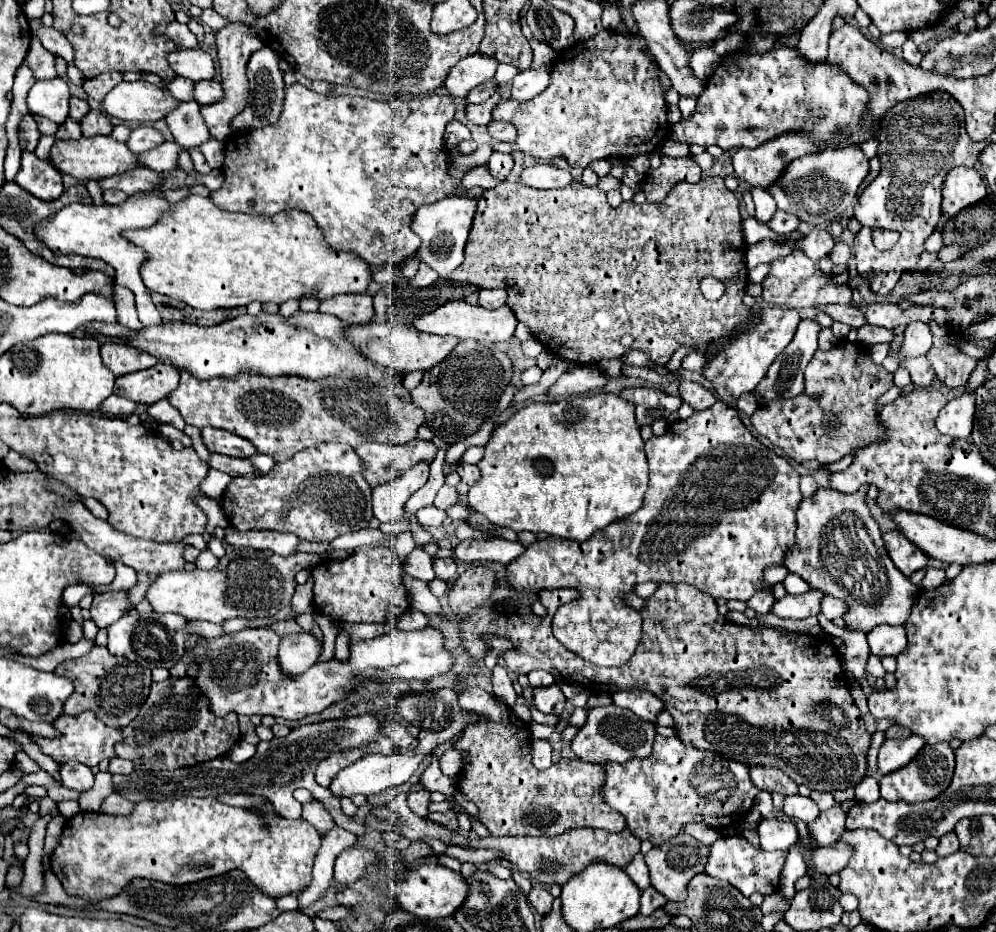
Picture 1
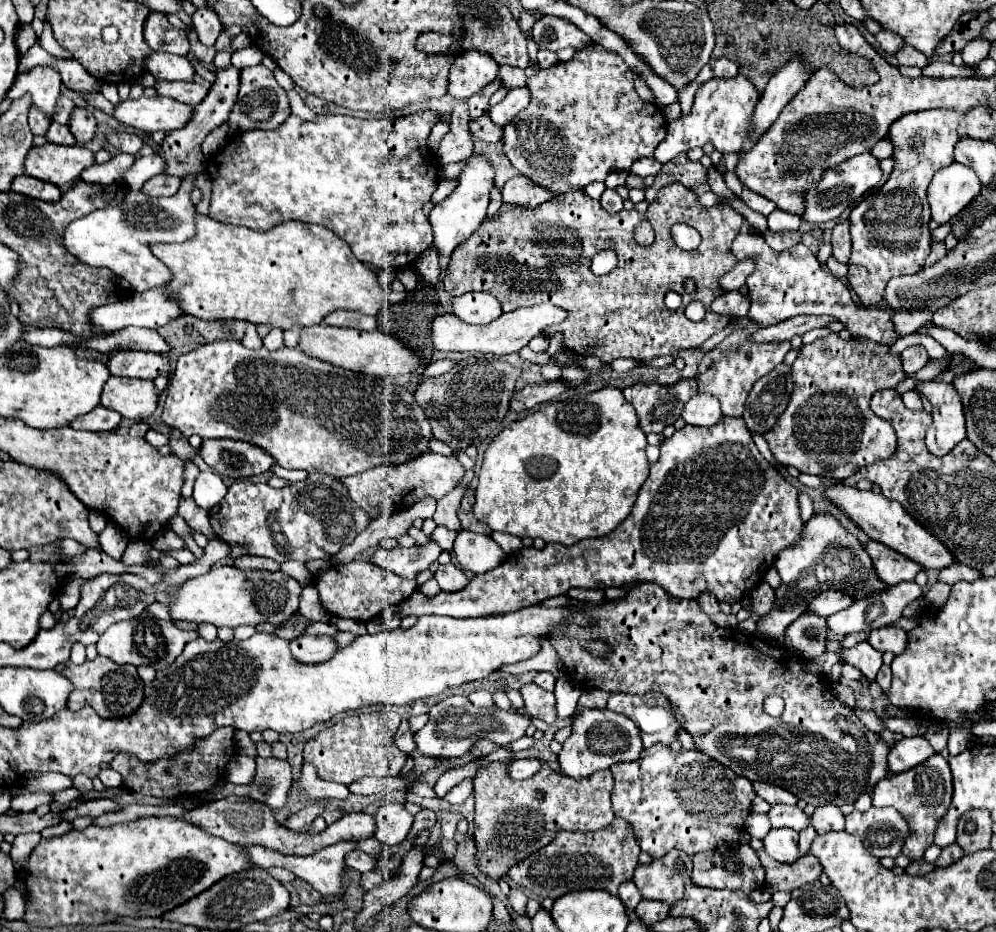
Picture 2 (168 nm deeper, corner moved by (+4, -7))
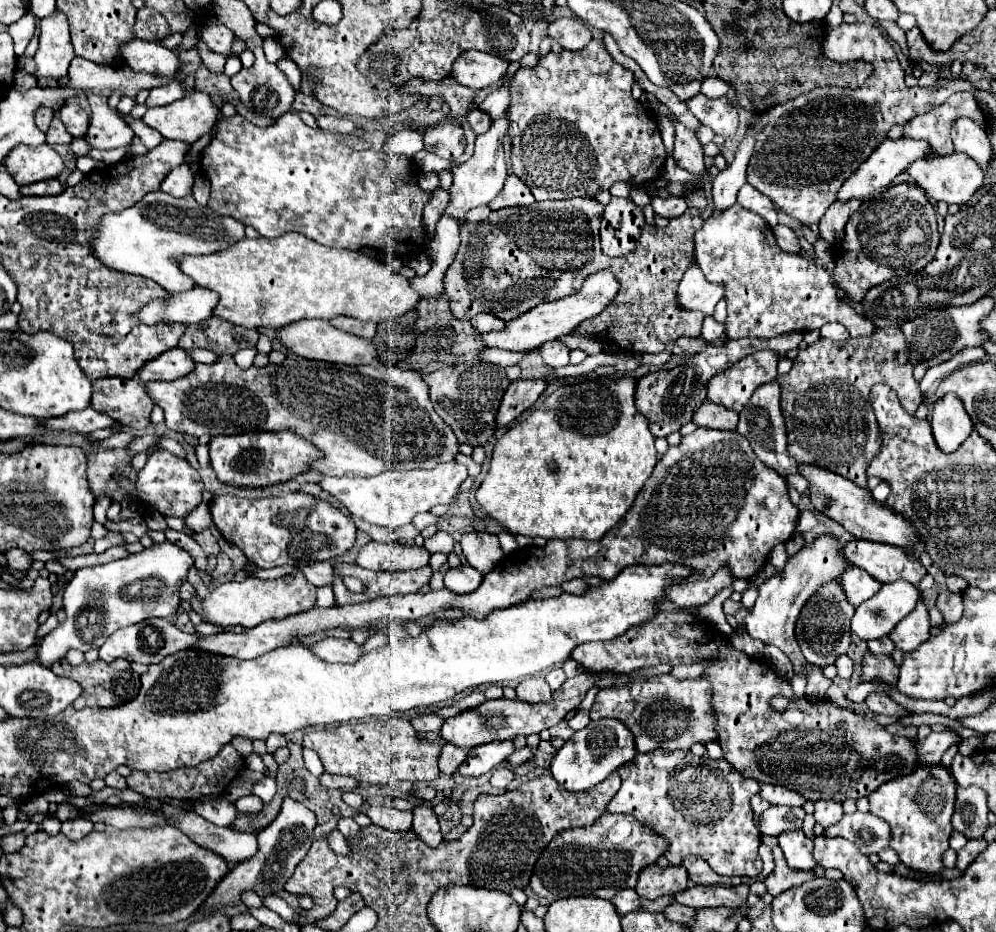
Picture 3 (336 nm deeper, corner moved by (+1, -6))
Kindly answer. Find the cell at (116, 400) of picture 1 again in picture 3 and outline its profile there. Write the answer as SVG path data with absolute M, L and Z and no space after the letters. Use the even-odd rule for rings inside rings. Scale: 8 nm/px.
M91 407L83 409L83 411L71 411L63 417L55 417L49 421L41 421L45 427L49 429L59 429L59 431L77 431L77 433L93 433L95 429L103 429L103 427L111 427L115 425L115 421L105 415L99 413Z

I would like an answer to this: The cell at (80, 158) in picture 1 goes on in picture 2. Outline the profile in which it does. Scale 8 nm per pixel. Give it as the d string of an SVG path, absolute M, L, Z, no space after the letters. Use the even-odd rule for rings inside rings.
M42 144L32 146L24 160L24 174L62 186L80 178L82 170L94 164L94 154L80 146Z

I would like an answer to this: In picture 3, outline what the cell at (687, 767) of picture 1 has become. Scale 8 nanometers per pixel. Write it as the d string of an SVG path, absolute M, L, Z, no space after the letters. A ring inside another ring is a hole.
M655 749L651 753L637 753L633 761L619 767L619 775L623 779L623 785L617 791L617 795L609 801L607 811L633 815L655 835L669 841L669 849L665 857L671 865L681 865L681 861L687 855L699 855L719 875L741 877L741 879L757 877L757 873L761 871L761 859L757 855L757 849L761 845L761 833L757 829L749 799L755 793L759 793L759 783L743 777L725 759L711 759L707 755L695 757L691 751L681 751L681 749L677 751Z

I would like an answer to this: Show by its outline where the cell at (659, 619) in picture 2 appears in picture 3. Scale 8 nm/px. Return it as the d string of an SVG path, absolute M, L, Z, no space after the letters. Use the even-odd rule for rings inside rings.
M689 611L659 613L655 621L635 625L635 629L627 629L627 633L615 637L615 641L579 645L579 649L571 653L571 659L589 675L631 675L661 663L675 667L705 661L703 677L707 677L713 687L711 703L723 757L739 769L743 777L787 787L807 801L833 799L843 803L845 799L861 799L871 795L879 785L909 775L917 765L915 741L893 737L875 719L837 707L827 699L823 699L823 703L807 697L797 699L791 683L779 677L765 659L755 659L733 649L727 635ZM773 695L789 699L783 713L775 713L769 707Z

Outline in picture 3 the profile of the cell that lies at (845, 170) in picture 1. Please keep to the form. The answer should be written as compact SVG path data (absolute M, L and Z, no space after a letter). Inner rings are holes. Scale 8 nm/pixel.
M901 137L901 139L897 139L897 141L885 139L885 141L875 149L875 153L871 153L871 157L869 157L867 161L863 161L863 165L859 165L859 169L857 169L851 177L847 177L847 183L843 183L841 189L839 189L839 193L837 193L837 201L847 203L847 201L853 199L853 197L865 201L865 199L873 197L875 193L885 191L885 189L893 183L893 179L895 179L899 173L903 173L903 171L907 169L907 165L911 165L915 159L923 157L923 155L927 153L927 149L929 149L929 147L927 147L927 141L911 141L911 139L905 139L905 137Z

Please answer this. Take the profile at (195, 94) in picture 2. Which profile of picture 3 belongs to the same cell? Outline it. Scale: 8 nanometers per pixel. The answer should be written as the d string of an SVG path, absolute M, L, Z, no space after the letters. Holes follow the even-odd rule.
M173 81L173 83L167 83L167 85L155 87L147 97L147 107L173 103L177 99L183 99L183 95L185 95L185 83L183 81Z

